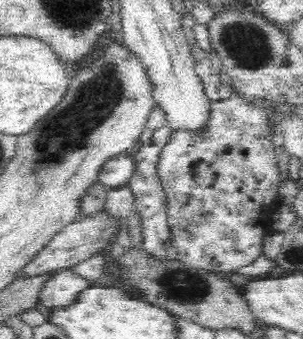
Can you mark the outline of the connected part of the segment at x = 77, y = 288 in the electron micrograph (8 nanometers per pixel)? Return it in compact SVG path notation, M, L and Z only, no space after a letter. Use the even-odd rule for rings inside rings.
M70 270L58 271L54 279L40 292L39 300L44 307L66 308L74 305L80 293L90 287L88 281Z

